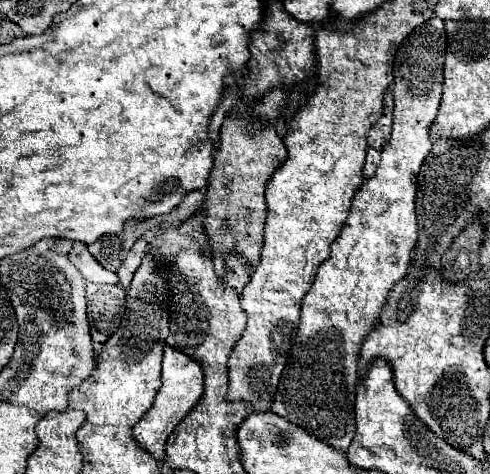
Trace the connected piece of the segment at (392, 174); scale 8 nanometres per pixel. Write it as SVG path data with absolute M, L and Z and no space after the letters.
M433 16L425 24L417 26L397 48L393 64L393 128L387 146L381 150L381 162L371 178L367 178L355 192L349 216L331 244L331 258L325 260L319 270L313 288L303 298L301 324L297 340L291 348L291 356L283 368L277 392L273 396L271 410L289 422L295 422L309 434L331 444L337 450L347 450L355 436L355 386L357 386L357 360L359 348L369 332L375 328L377 316L387 300L389 290L399 282L407 266L411 264L411 252L417 242L417 218L415 218L415 184L419 168L431 150L429 126L437 116L443 88L443 62L445 62L445 28L443 20Z

